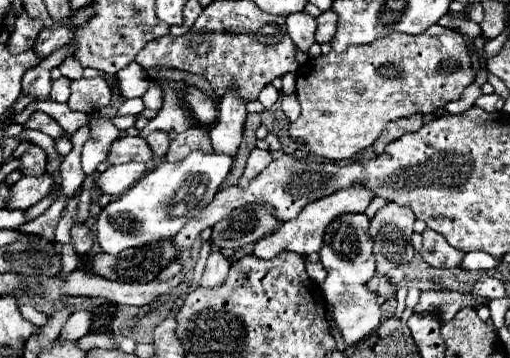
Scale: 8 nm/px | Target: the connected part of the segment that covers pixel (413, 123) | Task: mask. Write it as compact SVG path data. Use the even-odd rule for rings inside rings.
M413 115L413 117L407 117L407 119L397 119L397 121L387 123L387 127L379 135L379 139L373 143L375 155L381 155L383 149L385 149L385 145L389 145L391 141L403 137L405 133L417 131L421 125L423 125L423 115Z

